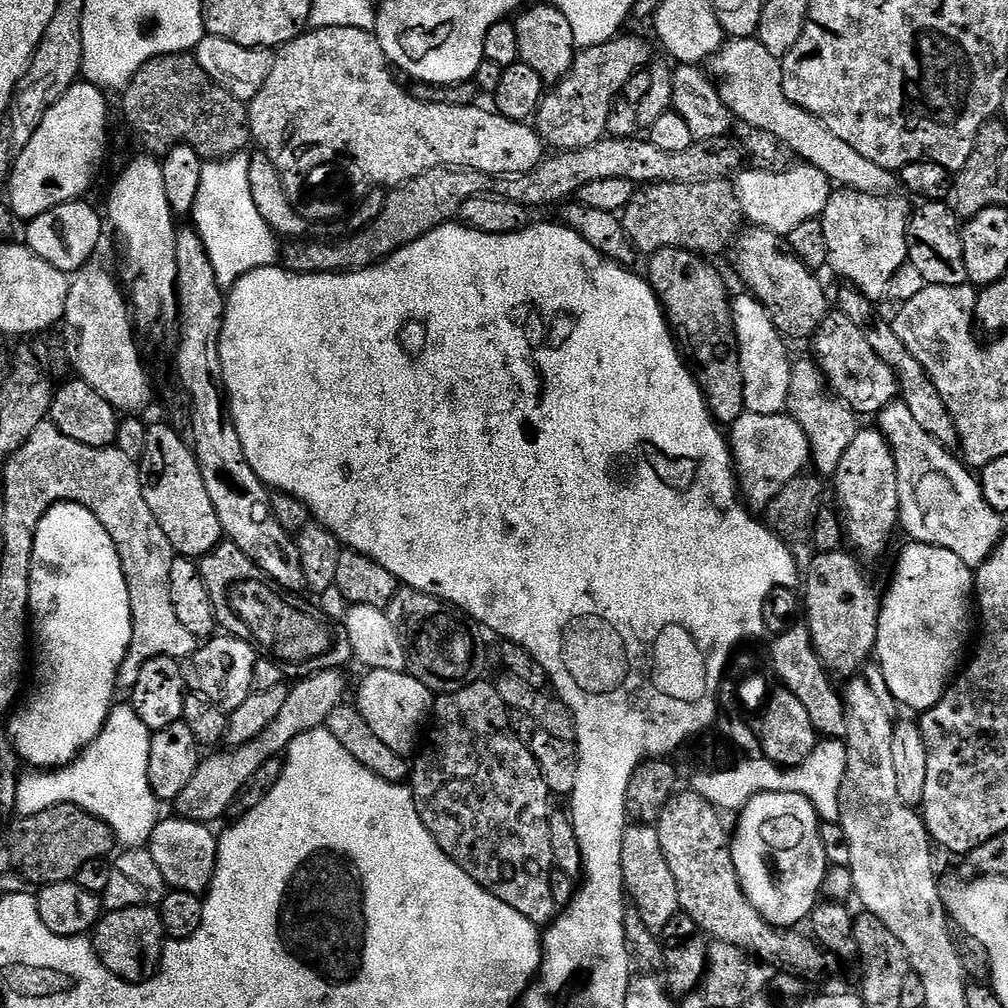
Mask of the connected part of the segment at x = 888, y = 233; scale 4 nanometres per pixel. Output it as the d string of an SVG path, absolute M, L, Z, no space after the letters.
M840 188L833 191L826 202L824 229L826 230L826 250L828 264L840 276L845 276L847 283L858 289L863 296L869 296L874 302L883 301L888 295L890 278L894 278L894 270L901 268L908 259L908 217L910 207L896 194L873 194L871 192L855 192L852 188Z

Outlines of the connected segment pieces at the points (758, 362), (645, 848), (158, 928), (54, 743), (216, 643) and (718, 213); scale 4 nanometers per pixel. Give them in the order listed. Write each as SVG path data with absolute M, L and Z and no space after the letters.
M751 294L732 296L732 317L740 347L740 365L744 383L744 406L754 414L778 414L788 407L790 374L793 361L788 360L785 337L774 326L770 314Z
M632 824L624 830L622 842L622 878L624 890L629 901L634 903L635 911L640 913L642 922L650 931L660 934L664 927L680 912L678 882L666 866L666 854L662 854L662 842L655 827Z
M152 906L105 911L92 929L90 939L102 966L106 966L110 974L114 974L119 980L127 980L129 984L141 983L159 969L166 943L162 918Z
M55 504L49 512L42 518L42 522L38 522L38 530L36 531L36 537L34 538L34 546L32 547L32 565L30 566L30 574L28 575L28 611L30 613L30 632L34 637L34 644L36 640L36 684L37 688L33 690L32 697L28 701L25 699L23 703L19 705L11 713L10 719L12 721L6 725L6 731L8 739L12 741L13 749L21 761L24 760L29 764L29 769L32 770L55 770L57 768L65 767L72 763L85 748L89 748L92 743L98 738L98 734L102 730L102 726L108 720L108 716L111 714L114 701L117 699L116 692L118 693L118 685L116 683L116 671L122 666L122 662L126 654L128 653L128 646L132 641L132 611L130 610L130 594L128 593L128 587L126 586L126 578L124 577L124 571L122 570L122 562L118 558L118 550L114 546L114 542L110 538L110 534L106 534L106 530L98 522L98 518L94 518L94 514L90 510L86 510L81 504Z
M216 634L197 647L196 653L183 661L184 682L189 693L201 696L231 714L246 702L254 682L254 666L258 659L256 649L242 642L237 636Z
M724 178L698 180L695 184L650 184L641 187L635 198L625 206L622 219L630 242L640 254L651 254L663 248L684 248L697 254L720 252L735 241L742 228L740 200L735 187Z

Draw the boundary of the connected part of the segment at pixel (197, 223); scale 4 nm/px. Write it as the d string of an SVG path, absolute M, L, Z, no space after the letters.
M247 151L235 152L224 160L205 163L198 198L192 207L191 223L206 246L212 276L228 290L246 274L259 268L271 268L278 260L277 237L269 228L250 194L250 162Z

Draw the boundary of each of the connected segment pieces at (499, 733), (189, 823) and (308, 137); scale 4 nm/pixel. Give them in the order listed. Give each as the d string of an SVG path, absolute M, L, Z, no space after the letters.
M477 682L457 692L446 692L435 697L434 715L431 717L430 731L427 733L427 736L429 735L428 745L426 745L425 748L423 745L423 747L419 749L418 755L415 757L415 759L417 758L416 764L414 760L410 768L412 797L416 803L418 818L422 818L422 822L426 826L426 830L430 830L434 842L438 842L438 846L442 851L448 855L460 869L466 874L470 874L470 878L474 878L474 882L478 882L478 886L482 886L490 894L494 894L494 898L498 898L502 902L506 902L506 906L518 910L518 914L522 914L526 917L531 924L547 926L551 924L558 915L558 907L551 894L551 874L554 865L552 863L552 855L550 854L550 822L548 821L550 815L550 807L548 808L550 793L546 786L546 782L542 778L542 770L538 766L534 754L520 741L520 737L512 731L510 727L510 709L508 705L505 704L504 699L498 694L495 683L484 683L485 682Z
M179 818L161 819L152 831L152 839L146 848L151 852L158 870L162 870L162 878L168 883L169 889L177 892L195 892L204 894L212 882L216 869L217 833L207 824L199 824L193 820Z
M312 28L296 36L290 43L280 45L278 51L273 55L270 74L266 74L266 82L262 82L262 90L258 90L258 94L248 104L248 129L252 132L255 147L263 152L266 158L270 158L270 162L274 162L276 169L290 174L299 174L300 167L302 164L308 164L308 160L313 162L324 160L324 156L332 156L332 152L345 152L351 154L355 160L360 160L364 172L368 172L372 180L384 180L385 190L398 188L407 180L412 180L415 176L427 172L429 168L463 168L470 172L484 172L488 176L499 178L534 170L539 166L541 160L545 159L546 145L535 127L501 116L495 110L487 112L486 109L480 108L481 106L438 106L418 102L407 87L399 88L396 85L391 71L393 72L393 69L390 67L388 55L382 50L379 40L372 32L353 28Z

